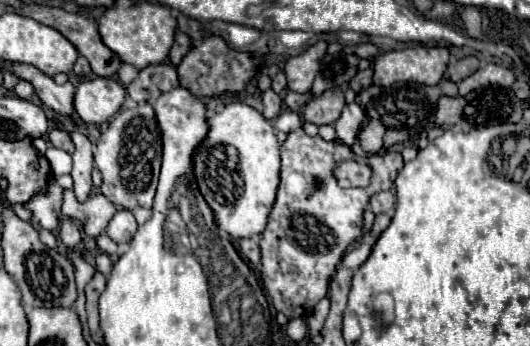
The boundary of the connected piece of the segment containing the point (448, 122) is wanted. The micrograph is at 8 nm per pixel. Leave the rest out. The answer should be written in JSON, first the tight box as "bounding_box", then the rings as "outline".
{"bounding_box":[436,96,466,126],"outline":[[[440,96],[438,110],[436,110],[436,124],[438,126],[454,126],[462,118],[464,106],[466,106],[466,100],[462,96],[458,96],[458,98]]]}

